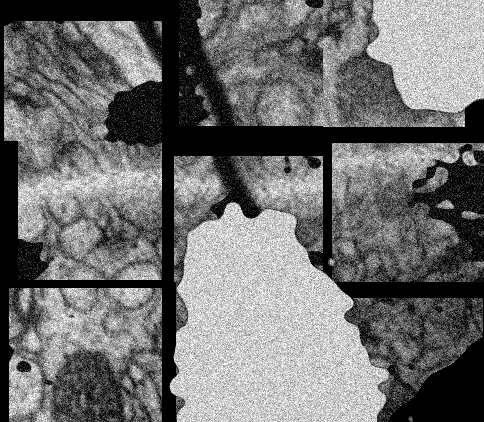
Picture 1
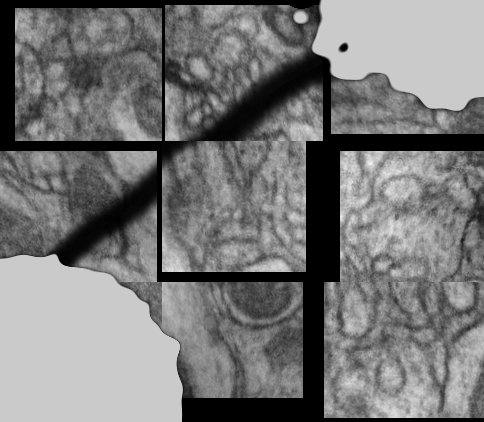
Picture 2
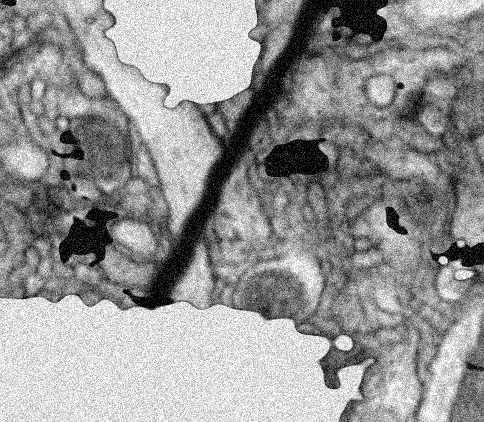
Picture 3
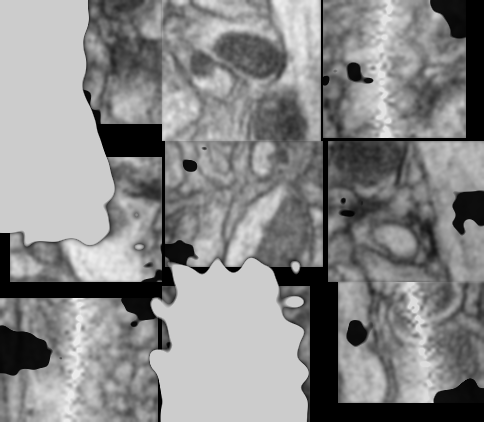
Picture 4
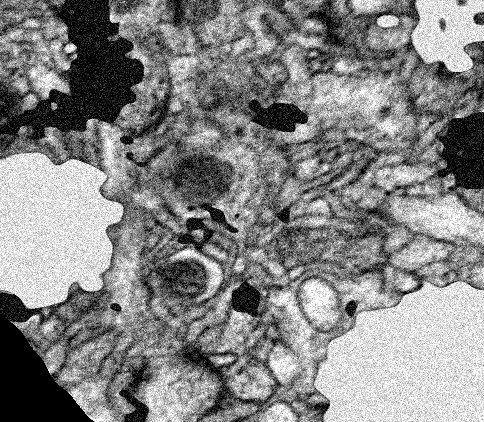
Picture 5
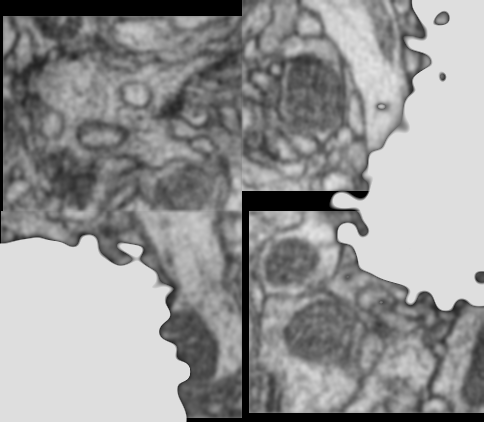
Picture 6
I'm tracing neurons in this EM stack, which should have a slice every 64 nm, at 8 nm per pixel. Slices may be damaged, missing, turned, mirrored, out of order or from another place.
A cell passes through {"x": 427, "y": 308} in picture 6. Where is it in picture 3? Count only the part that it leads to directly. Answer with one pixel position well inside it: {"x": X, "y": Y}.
{"x": 388, "y": 336}

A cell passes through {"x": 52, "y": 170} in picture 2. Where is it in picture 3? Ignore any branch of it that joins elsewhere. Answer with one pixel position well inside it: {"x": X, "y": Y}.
{"x": 73, "y": 105}

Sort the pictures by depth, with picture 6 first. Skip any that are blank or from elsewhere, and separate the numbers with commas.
6, 3, 4, 2, 5, 1

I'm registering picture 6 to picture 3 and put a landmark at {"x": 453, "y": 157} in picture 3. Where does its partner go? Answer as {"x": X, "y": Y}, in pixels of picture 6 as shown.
{"x": 221, "y": 141}

